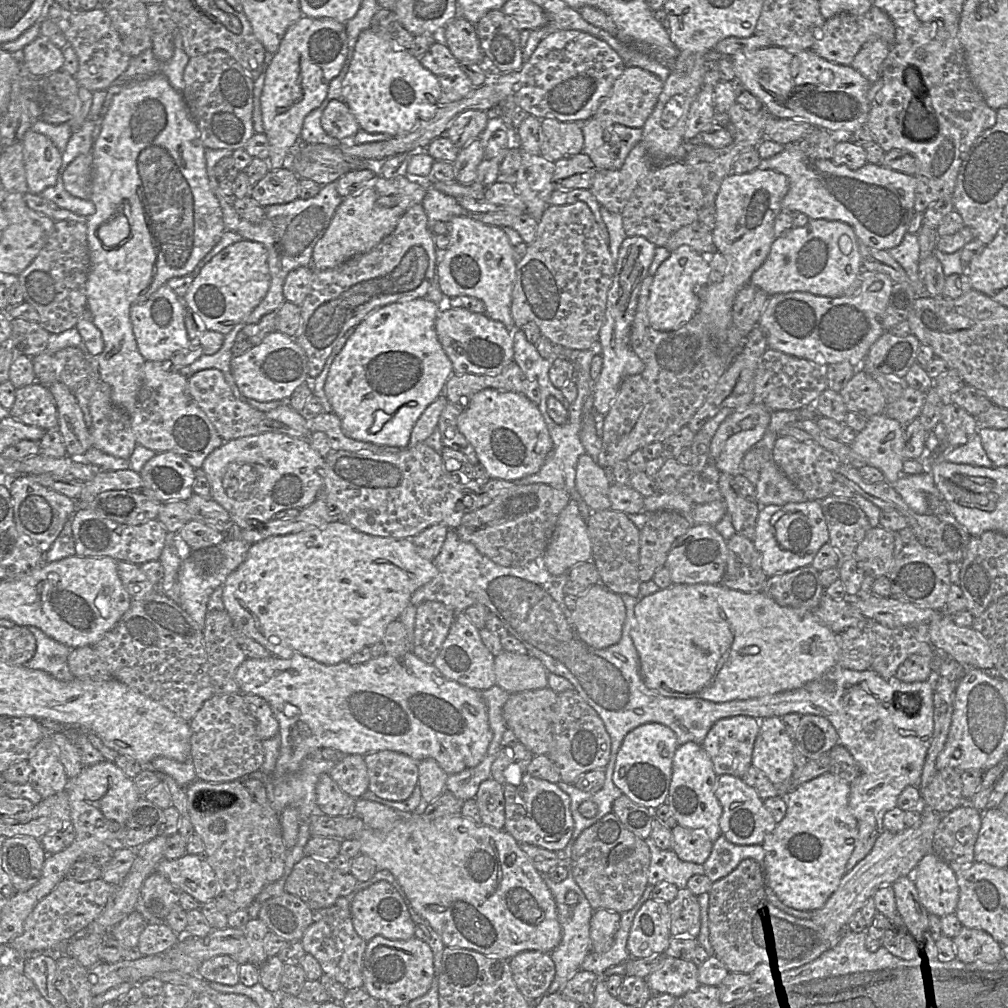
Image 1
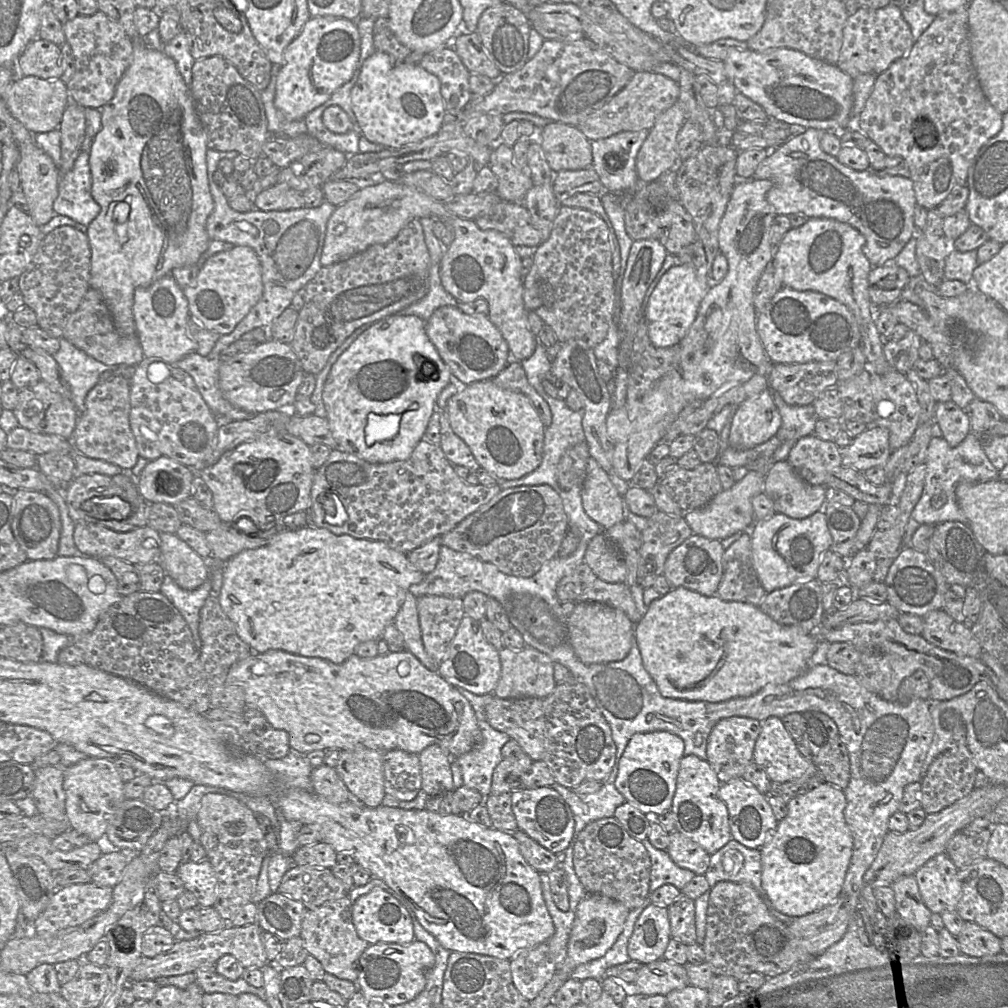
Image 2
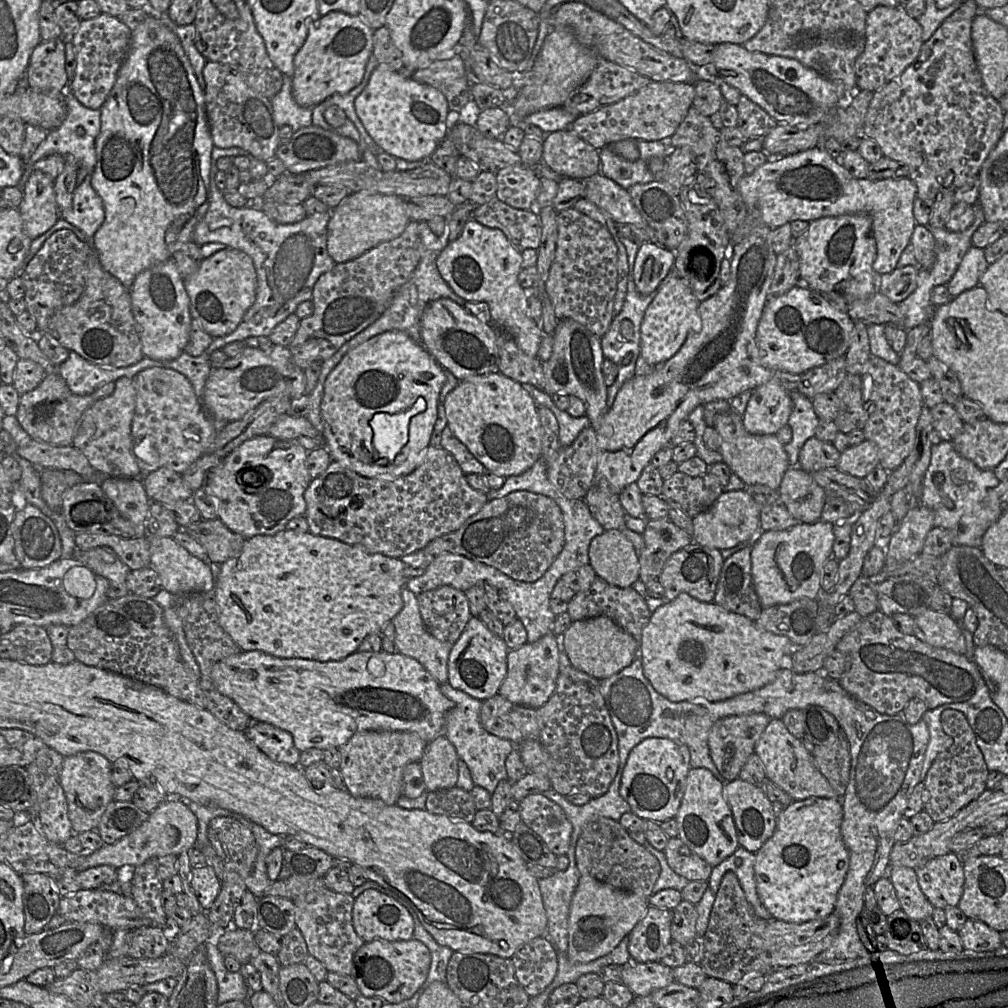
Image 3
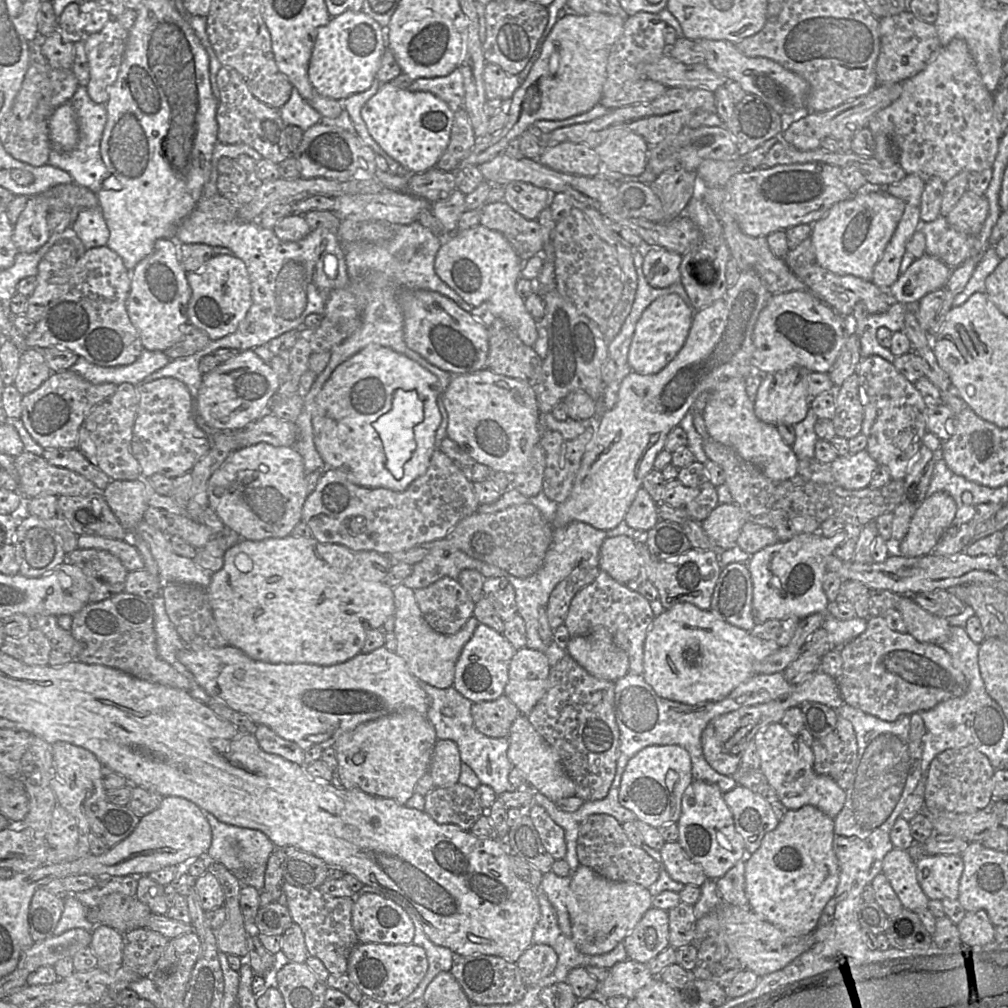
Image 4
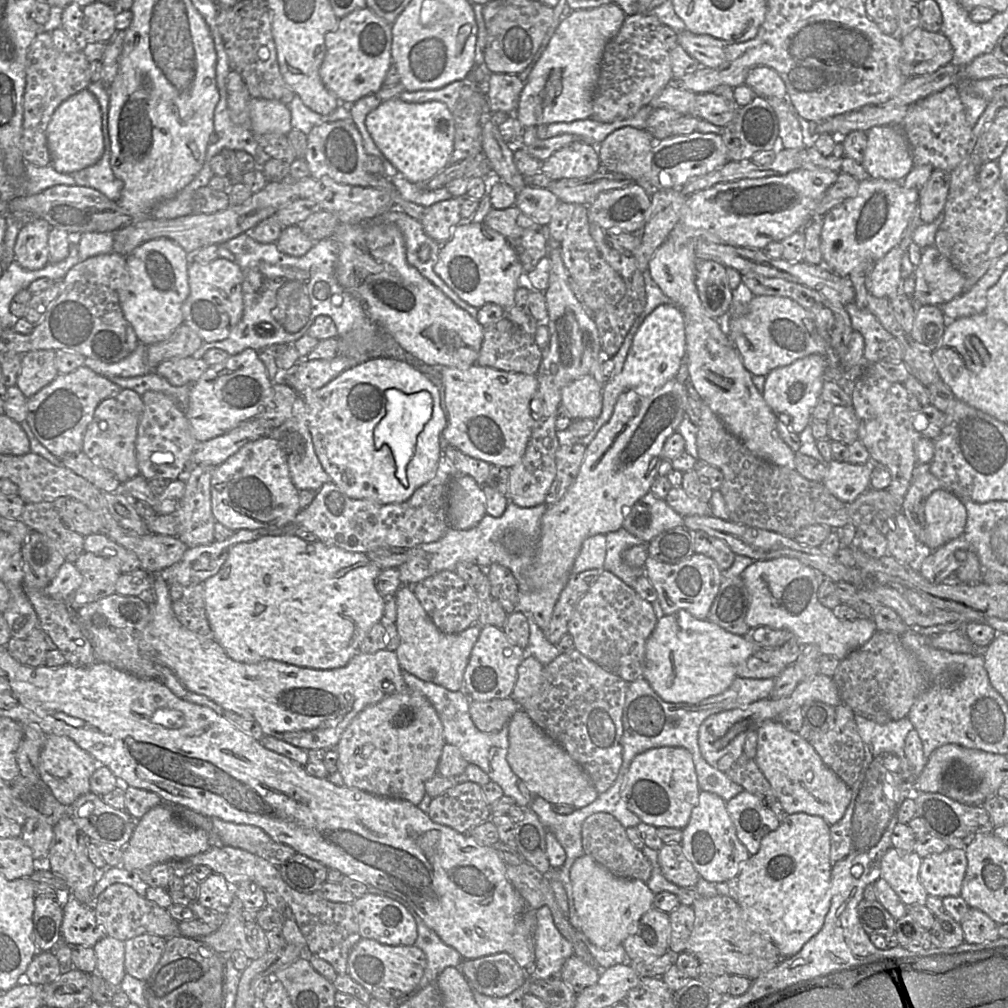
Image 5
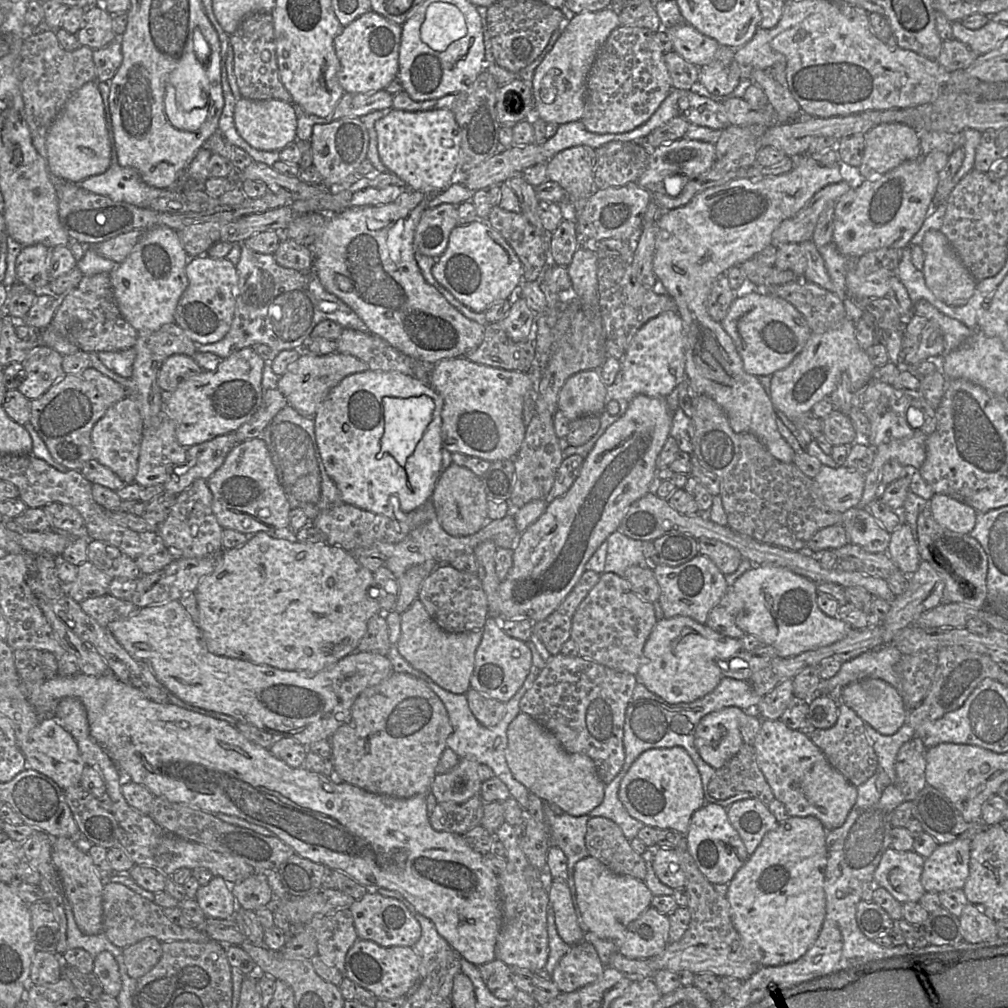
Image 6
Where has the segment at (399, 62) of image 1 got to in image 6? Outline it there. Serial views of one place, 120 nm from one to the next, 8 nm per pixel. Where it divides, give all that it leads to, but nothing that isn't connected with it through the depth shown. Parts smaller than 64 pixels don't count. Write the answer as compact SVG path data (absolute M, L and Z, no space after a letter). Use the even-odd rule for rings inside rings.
M390 109L375 123L378 153L389 172L401 178L413 191L445 190L453 183L461 147L461 132L451 109L402 111Z

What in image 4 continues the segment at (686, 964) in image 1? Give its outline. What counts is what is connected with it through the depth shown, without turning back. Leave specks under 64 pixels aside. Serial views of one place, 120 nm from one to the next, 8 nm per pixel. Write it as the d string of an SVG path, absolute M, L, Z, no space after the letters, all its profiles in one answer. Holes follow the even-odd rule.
M628 958L609 970L608 977L600 982L595 997L605 1001L613 996L624 996L631 1000L653 978L647 964Z

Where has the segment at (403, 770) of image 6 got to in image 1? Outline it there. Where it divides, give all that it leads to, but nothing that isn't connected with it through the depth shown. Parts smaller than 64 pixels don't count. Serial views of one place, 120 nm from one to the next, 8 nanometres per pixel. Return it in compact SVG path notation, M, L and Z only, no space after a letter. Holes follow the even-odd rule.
M344 755L328 773L354 799L361 798L368 790L369 777L362 755Z

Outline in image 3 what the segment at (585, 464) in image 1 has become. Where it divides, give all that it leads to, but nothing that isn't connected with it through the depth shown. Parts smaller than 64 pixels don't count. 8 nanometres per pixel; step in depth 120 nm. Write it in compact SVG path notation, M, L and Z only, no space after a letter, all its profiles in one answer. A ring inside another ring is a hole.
M595 471L594 484L589 488L585 502L592 514L592 516L601 524L605 530L616 529L622 532L634 545L638 553L644 548L643 535L630 530L625 523L625 510L621 504L619 494L613 492L608 482L603 477L597 477Z

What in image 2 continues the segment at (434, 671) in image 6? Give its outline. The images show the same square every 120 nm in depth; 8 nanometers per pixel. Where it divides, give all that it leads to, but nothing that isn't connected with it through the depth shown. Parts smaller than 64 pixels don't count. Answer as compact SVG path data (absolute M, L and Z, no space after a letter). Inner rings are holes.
M410 591L406 594L405 601L394 619L394 624L404 637L406 650L416 656L429 670L438 672L439 663L436 663L424 648L417 609L417 597Z

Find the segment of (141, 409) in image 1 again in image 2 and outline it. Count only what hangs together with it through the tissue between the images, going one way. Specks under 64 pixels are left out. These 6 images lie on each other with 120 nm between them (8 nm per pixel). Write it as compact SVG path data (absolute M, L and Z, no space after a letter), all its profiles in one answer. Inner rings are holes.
M145 357L133 368L130 380L130 428L140 457L151 461L166 456L197 472L213 451L220 420L203 400L192 377L186 372L170 373L168 368L159 358Z

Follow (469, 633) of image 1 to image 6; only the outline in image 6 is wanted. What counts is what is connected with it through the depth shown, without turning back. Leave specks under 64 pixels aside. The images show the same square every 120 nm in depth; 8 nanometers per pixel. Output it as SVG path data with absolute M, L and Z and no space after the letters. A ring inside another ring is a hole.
M489 616L482 629L482 640L475 653L470 688L484 696L503 703L508 702L523 685L532 668L532 652L526 643L506 634L501 627L500 618Z

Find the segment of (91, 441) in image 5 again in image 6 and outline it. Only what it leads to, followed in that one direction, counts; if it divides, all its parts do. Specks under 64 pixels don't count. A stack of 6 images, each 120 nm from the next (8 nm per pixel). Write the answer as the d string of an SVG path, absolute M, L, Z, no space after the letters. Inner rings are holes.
M127 395L112 405L94 425L91 433L93 459L111 469L126 484L136 482L143 435L144 424L137 402Z

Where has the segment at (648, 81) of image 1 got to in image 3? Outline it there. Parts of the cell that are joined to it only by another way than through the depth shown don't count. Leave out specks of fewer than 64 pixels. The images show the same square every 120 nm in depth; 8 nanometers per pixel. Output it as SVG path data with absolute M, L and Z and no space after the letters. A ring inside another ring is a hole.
M650 81L639 91L614 104L578 116L568 129L597 150L625 139L668 141L686 117L694 97L693 83Z

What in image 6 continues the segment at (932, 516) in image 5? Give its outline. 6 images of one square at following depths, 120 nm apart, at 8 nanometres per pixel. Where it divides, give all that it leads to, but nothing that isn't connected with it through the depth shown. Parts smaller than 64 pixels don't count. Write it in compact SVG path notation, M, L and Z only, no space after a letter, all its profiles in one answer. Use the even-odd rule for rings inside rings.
M934 494L929 508L935 521L952 532L969 534L975 527L978 512L955 498Z

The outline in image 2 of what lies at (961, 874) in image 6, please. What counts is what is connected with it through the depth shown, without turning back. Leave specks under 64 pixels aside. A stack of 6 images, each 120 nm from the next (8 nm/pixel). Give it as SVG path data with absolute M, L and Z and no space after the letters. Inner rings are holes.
M940 853L914 874L922 899L932 913L956 910L961 899L958 870L947 853Z

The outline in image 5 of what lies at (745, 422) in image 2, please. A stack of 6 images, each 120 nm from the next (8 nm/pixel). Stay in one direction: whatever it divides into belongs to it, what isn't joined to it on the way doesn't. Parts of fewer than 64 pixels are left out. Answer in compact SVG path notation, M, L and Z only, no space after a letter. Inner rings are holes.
M811 354L787 366L775 368L765 377L762 393L764 400L777 416L780 413L790 416L789 427L797 434L801 433L809 424L812 409L816 406L821 396L824 373L827 366L828 358L826 355Z

